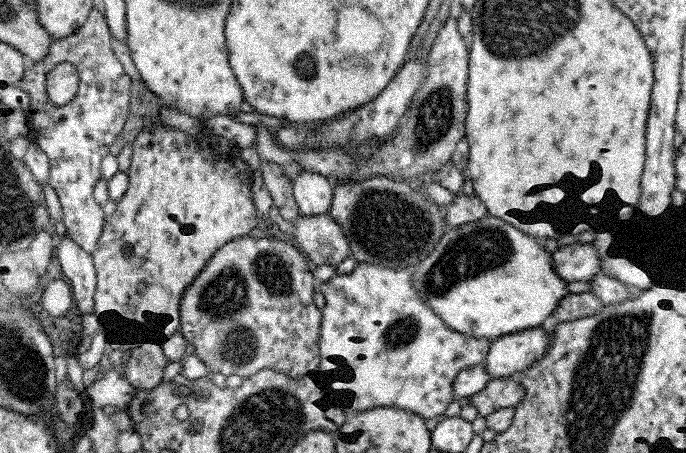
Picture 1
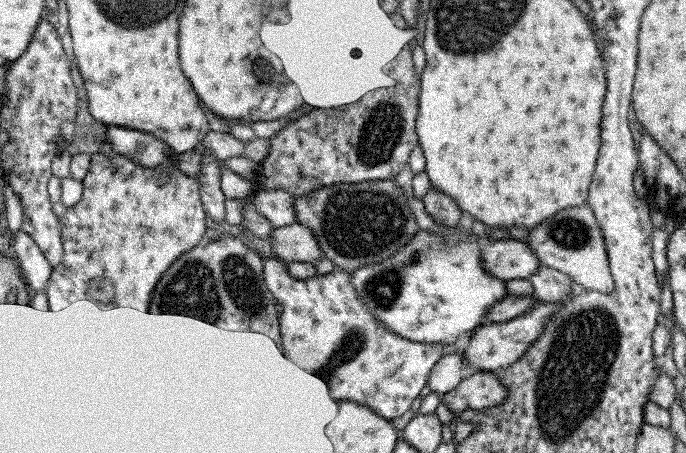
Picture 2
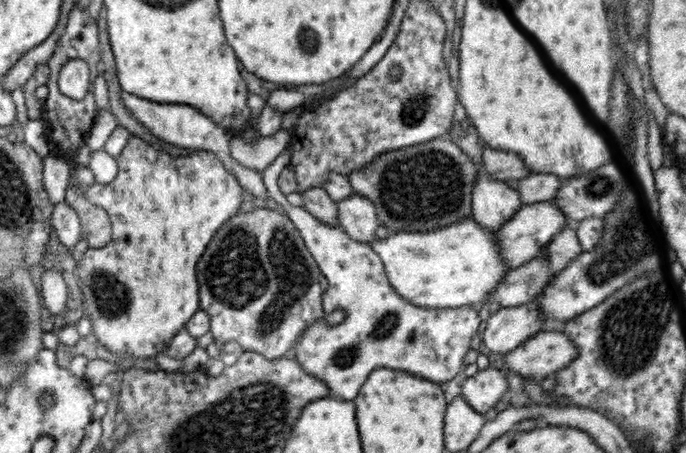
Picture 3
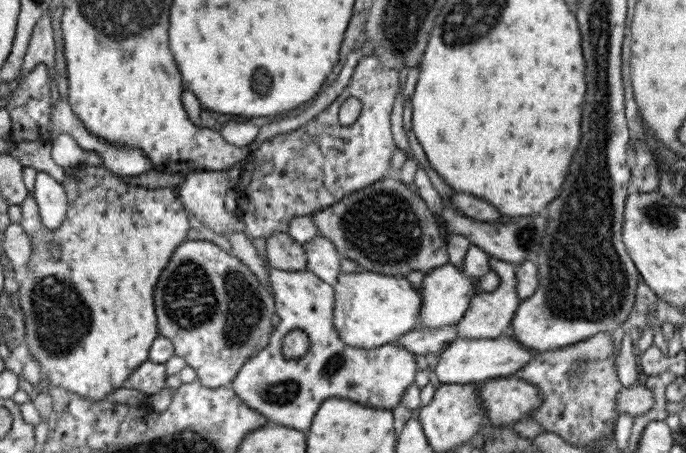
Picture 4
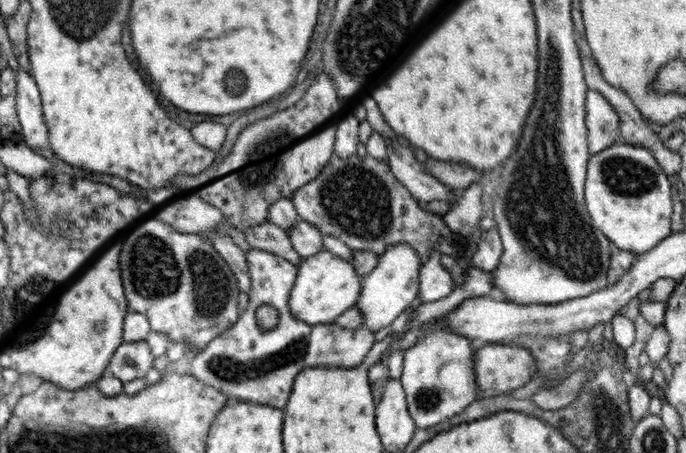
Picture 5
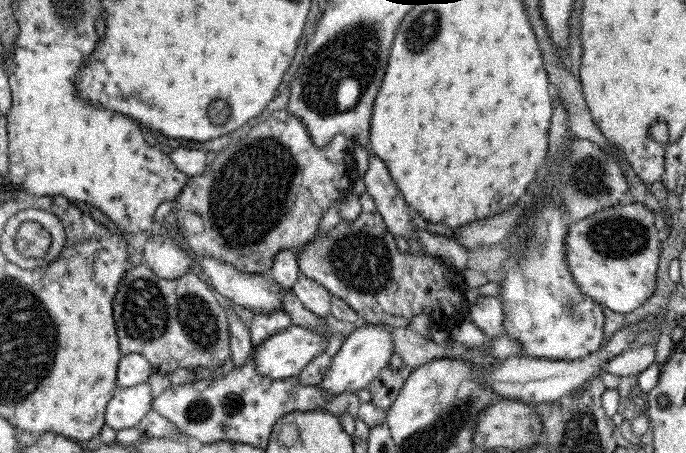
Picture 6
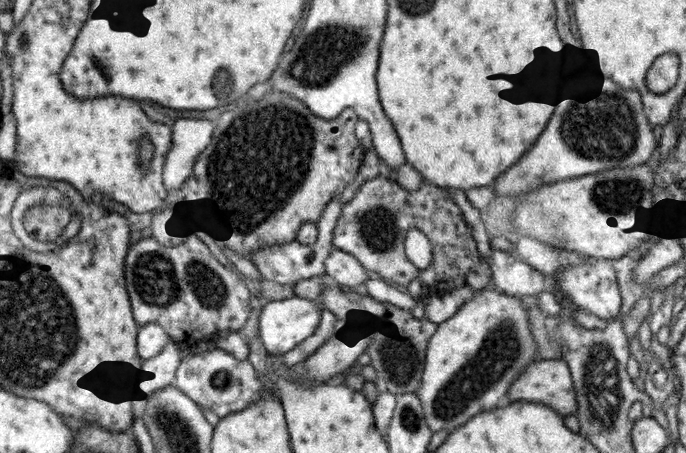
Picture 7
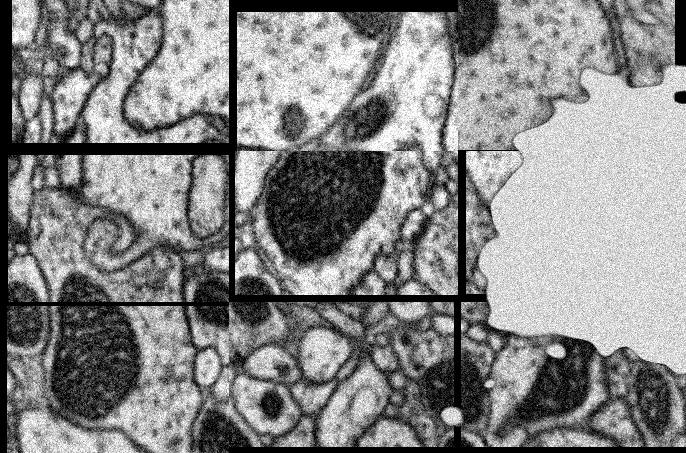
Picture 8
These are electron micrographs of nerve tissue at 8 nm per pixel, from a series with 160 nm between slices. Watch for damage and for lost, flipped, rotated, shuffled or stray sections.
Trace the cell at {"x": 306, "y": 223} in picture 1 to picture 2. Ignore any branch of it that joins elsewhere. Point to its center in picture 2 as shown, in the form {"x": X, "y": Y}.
{"x": 294, "y": 244}

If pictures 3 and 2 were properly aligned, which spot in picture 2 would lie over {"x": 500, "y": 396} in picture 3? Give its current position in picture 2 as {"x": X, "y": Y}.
{"x": 450, "y": 433}

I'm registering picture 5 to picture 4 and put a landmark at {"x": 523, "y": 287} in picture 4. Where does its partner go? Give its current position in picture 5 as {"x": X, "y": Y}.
{"x": 491, "y": 249}

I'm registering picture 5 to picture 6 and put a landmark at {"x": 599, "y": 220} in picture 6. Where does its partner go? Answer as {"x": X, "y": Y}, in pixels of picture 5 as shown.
{"x": 602, "y": 161}

